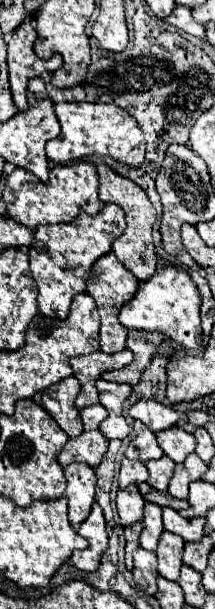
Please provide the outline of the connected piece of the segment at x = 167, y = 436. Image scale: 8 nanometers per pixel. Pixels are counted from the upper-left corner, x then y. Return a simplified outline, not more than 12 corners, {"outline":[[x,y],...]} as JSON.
{"outline":[[171,428],[157,434],[165,456],[177,464],[195,452],[195,436]]}

